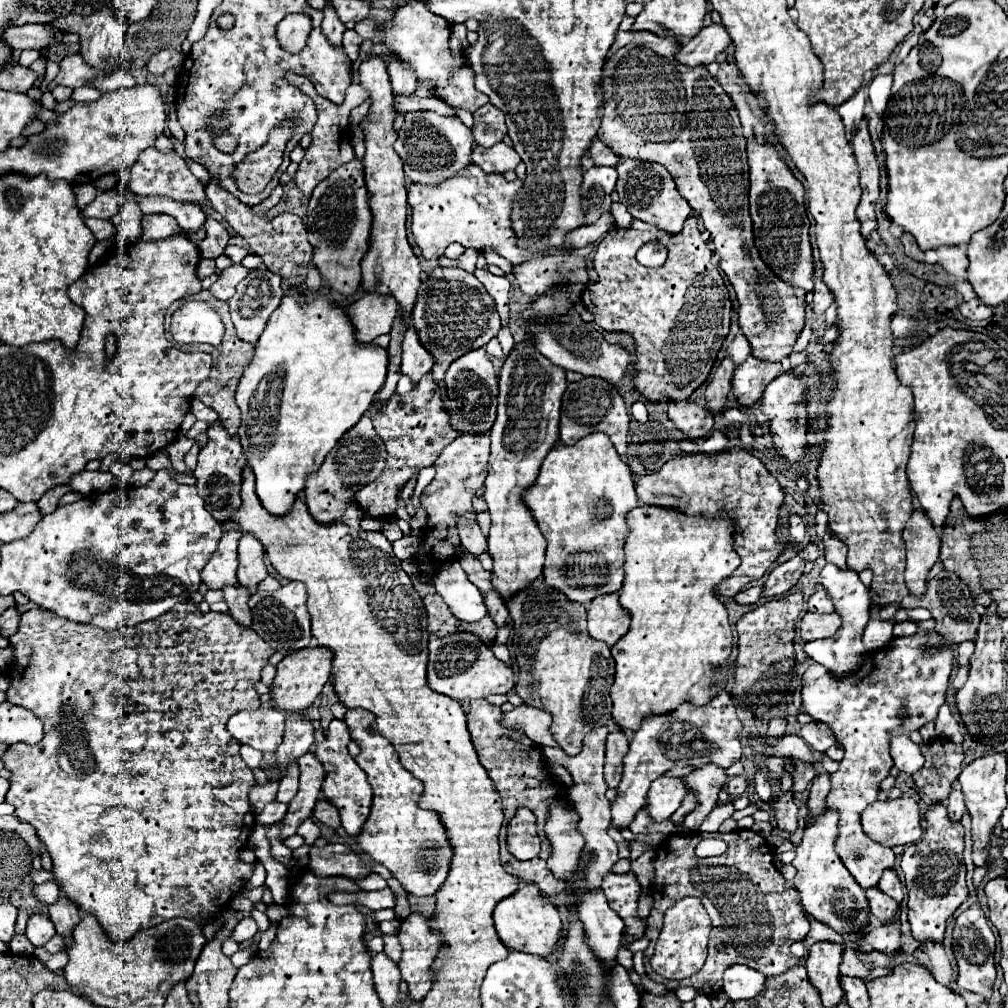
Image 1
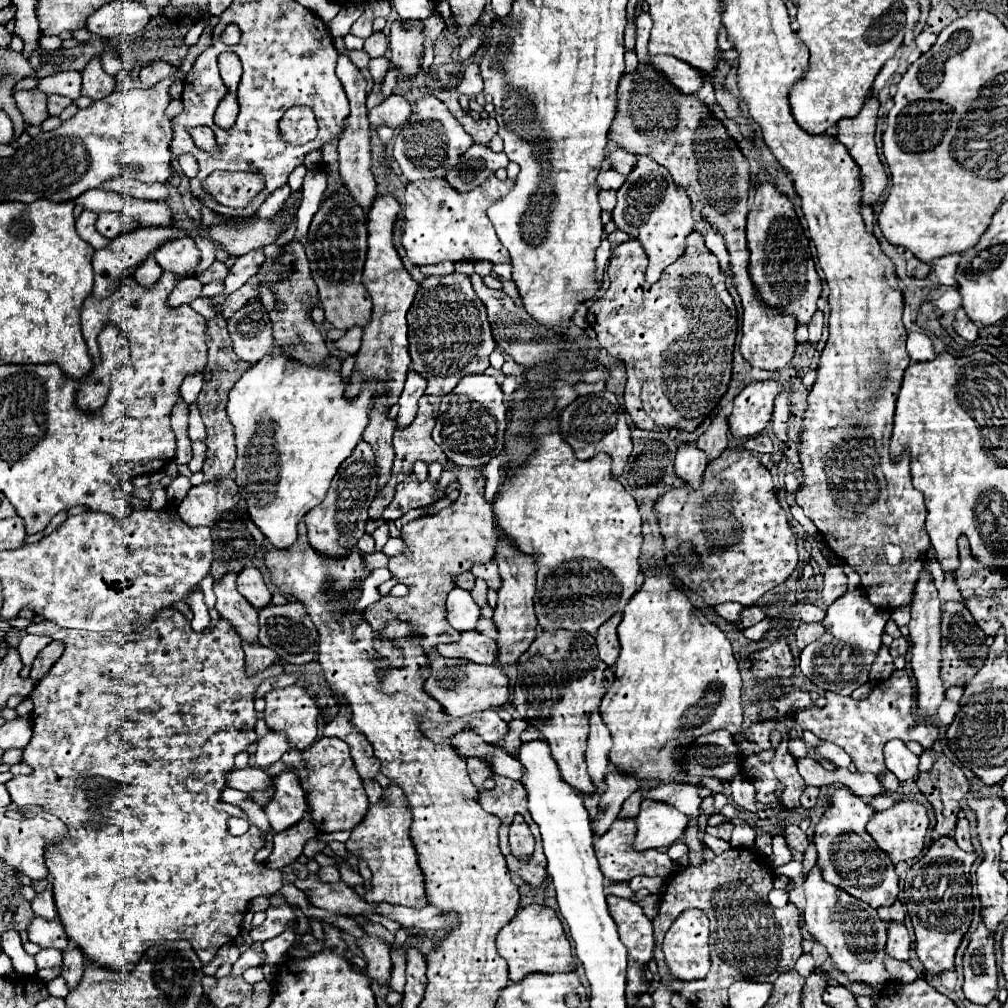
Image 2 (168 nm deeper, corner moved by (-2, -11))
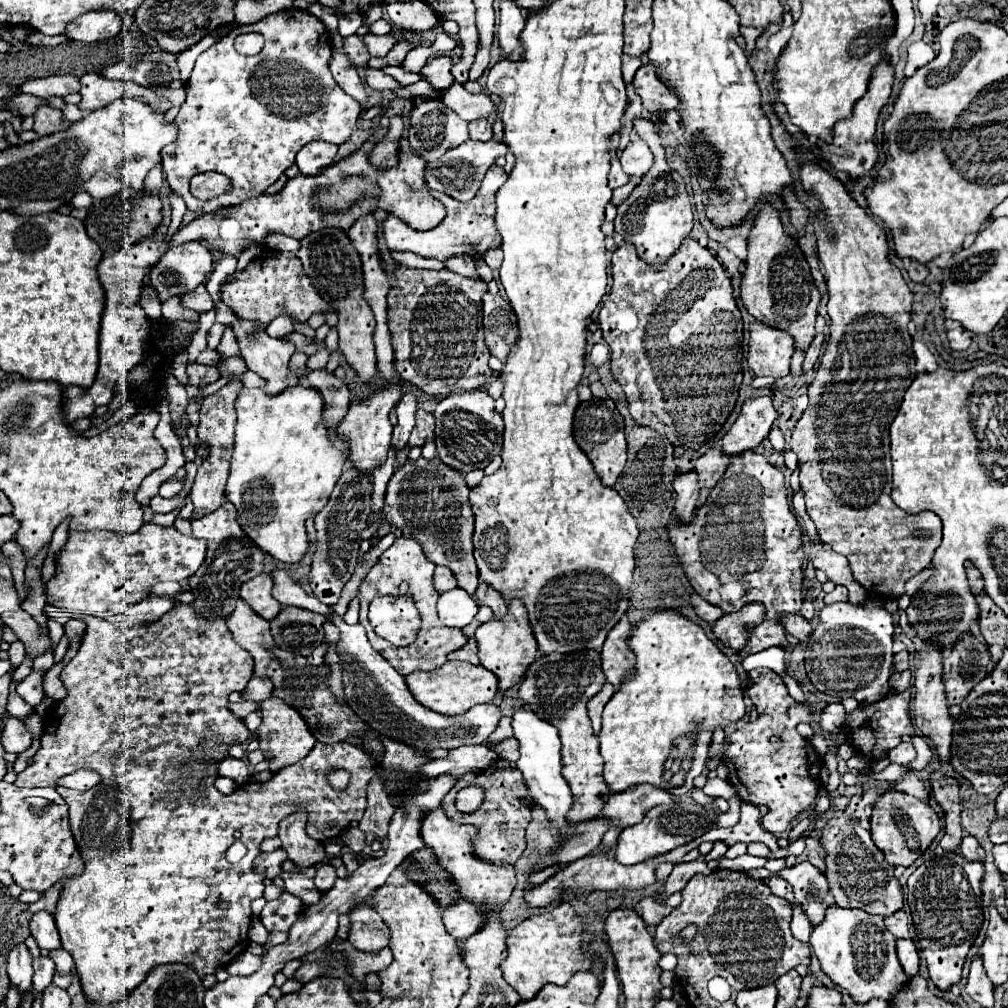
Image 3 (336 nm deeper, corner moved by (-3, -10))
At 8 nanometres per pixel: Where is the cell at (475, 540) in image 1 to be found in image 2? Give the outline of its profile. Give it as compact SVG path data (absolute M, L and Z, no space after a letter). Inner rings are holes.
M488 561L486 565L484 563L476 563L472 567L472 573L480 579L484 579L488 583L488 587L492 589L498 589L500 587L500 575L498 575L498 567L494 561Z

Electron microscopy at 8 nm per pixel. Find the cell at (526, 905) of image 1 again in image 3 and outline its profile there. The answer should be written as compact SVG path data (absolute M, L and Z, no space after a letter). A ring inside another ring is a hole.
M561 902L545 914L531 916L507 932L507 958L501 962L503 978L523 1000L537 996L537 990L541 990L545 984L565 986L575 972L593 968L593 958L583 950L583 934L583 918L569 902Z

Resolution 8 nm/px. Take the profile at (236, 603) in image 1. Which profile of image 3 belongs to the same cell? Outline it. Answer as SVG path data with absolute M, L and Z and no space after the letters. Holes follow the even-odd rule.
M253 676L247 684L247 688L241 692L243 700L251 700L251 702L257 702L261 704L265 698L269 698L273 692L273 684L269 678L259 678L259 676Z

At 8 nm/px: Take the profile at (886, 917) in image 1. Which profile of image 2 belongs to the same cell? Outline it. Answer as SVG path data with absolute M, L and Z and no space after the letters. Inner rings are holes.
M888 923L888 943L886 943L886 953L892 955L894 959L908 961L908 951L910 951L908 929L906 929L902 923Z

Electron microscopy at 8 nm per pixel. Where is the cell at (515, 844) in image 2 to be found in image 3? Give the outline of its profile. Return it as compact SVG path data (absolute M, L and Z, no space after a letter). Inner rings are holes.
M499 758L491 766L487 766L483 772L475 776L475 784L485 788L485 802L481 808L473 814L461 814L455 808L455 796L459 790L459 784L445 796L443 800L443 810L453 822L461 824L473 824L479 828L477 838L473 838L473 854L483 858L485 862L493 862L496 865L515 865L519 860L523 850L525 850L525 828L531 820L531 808L525 804L525 798L529 798L525 790L525 780L521 778L521 770L517 770L515 762ZM507 824L507 830L503 832L501 826Z

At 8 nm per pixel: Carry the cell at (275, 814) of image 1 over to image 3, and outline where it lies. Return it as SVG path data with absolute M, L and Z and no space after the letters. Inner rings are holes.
M297 810L279 824L279 838L283 844L281 848L287 852L287 858L297 866L297 870L317 866L325 858L321 842L307 836L305 822L307 814L303 810Z

